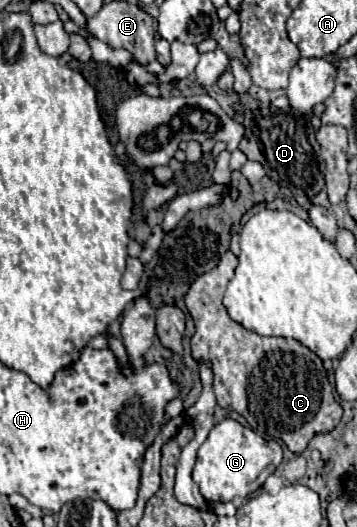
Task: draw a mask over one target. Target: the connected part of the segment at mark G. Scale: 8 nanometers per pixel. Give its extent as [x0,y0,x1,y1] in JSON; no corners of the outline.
[192,419,282,501]

